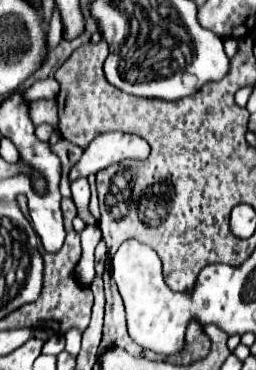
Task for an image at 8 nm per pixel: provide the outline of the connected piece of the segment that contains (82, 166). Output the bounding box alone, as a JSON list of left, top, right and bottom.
[69,133,149,181]

